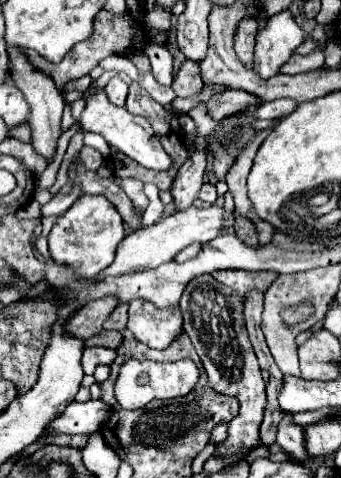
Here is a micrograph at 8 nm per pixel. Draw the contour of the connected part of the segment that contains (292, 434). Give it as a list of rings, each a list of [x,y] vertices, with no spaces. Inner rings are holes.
[[[285,412],[277,428],[277,444],[281,446],[281,450],[285,450],[287,454],[293,454],[297,460],[309,462],[313,460],[313,456],[305,448],[305,428],[297,424],[289,424],[289,416],[291,412]]]

